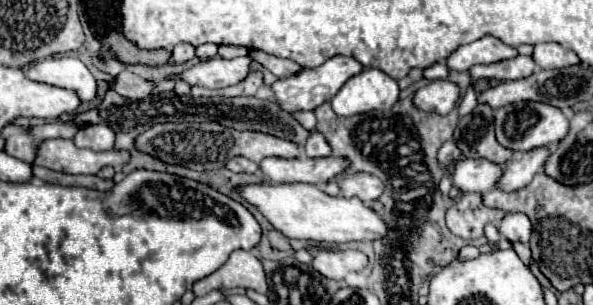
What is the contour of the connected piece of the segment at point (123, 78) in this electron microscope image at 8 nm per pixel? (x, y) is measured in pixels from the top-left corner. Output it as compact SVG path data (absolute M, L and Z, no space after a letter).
M122 70L114 82L114 90L128 98L146 98L148 92L152 92L152 88L154 88L152 82L146 82L144 78L140 78L128 70Z

